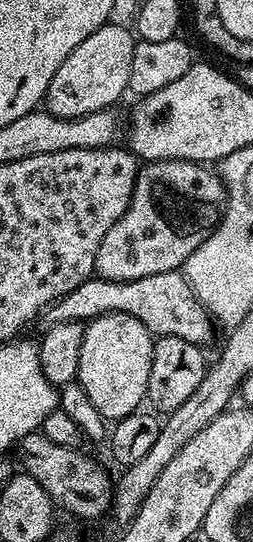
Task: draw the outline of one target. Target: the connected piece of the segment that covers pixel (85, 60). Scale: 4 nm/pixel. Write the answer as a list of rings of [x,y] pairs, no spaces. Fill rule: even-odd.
[[[105,23],[92,37],[84,37],[68,57],[64,65],[56,69],[56,77],[46,90],[45,110],[56,117],[75,119],[88,113],[105,111],[115,106],[114,102],[128,91],[128,72],[132,65],[132,53],[136,39],[131,29]]]

